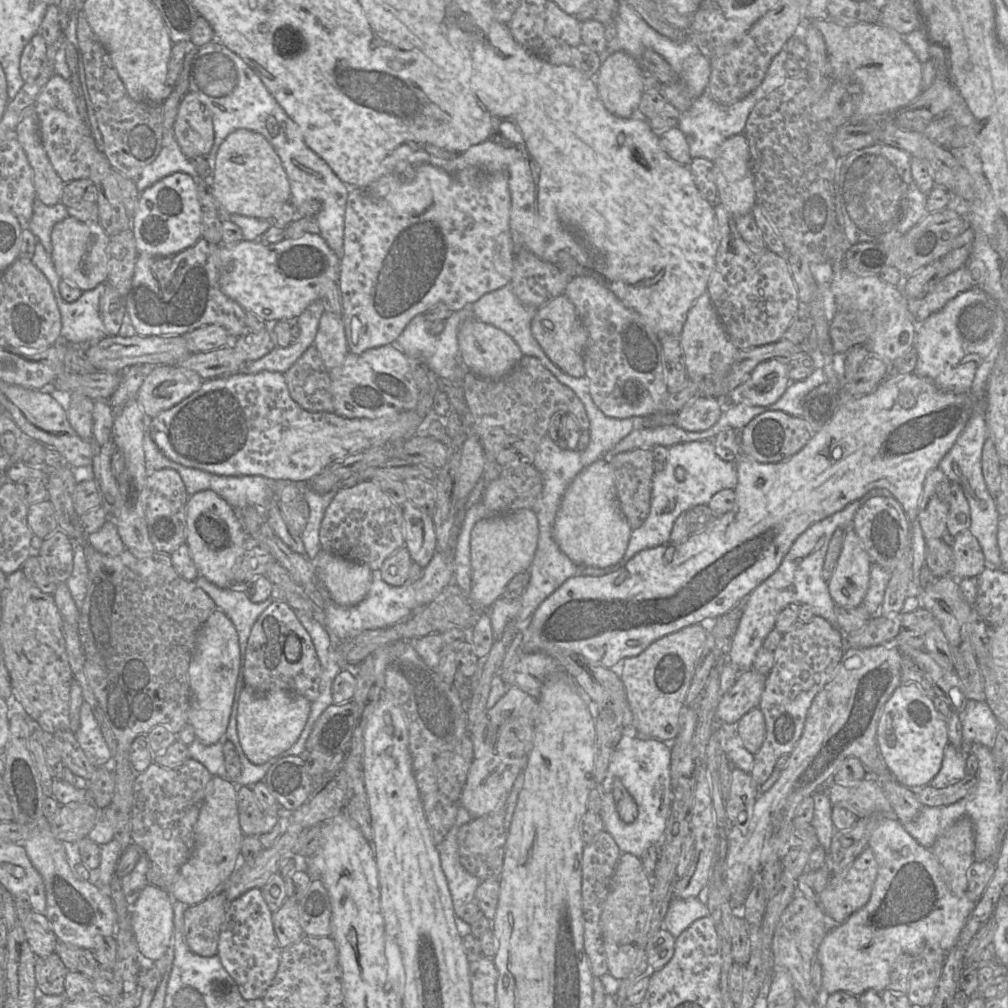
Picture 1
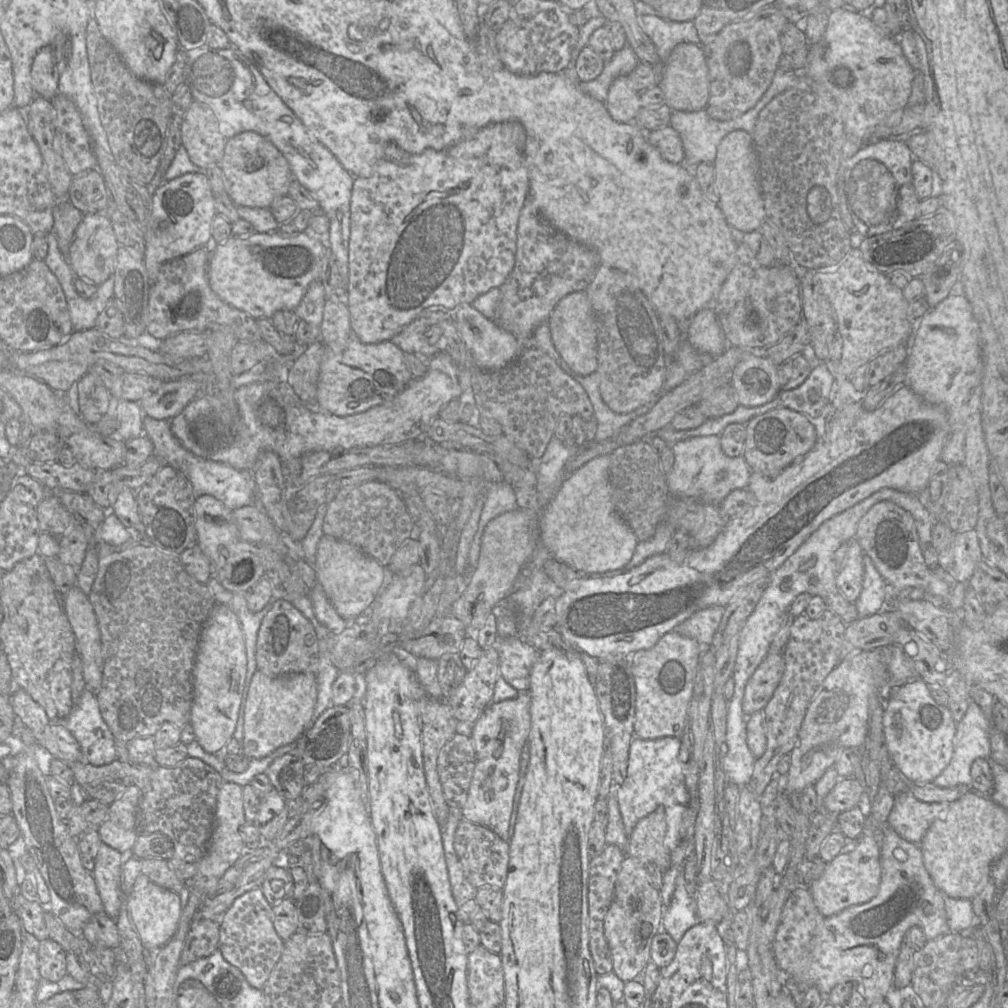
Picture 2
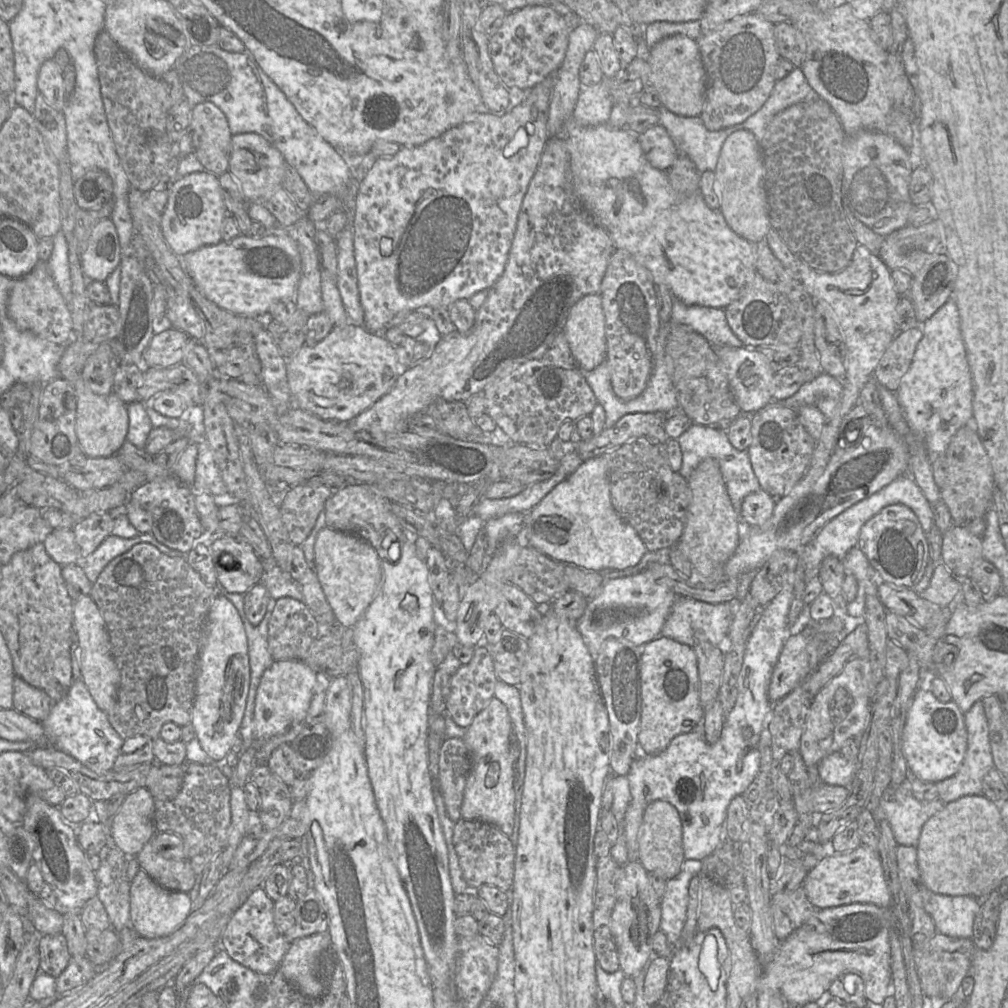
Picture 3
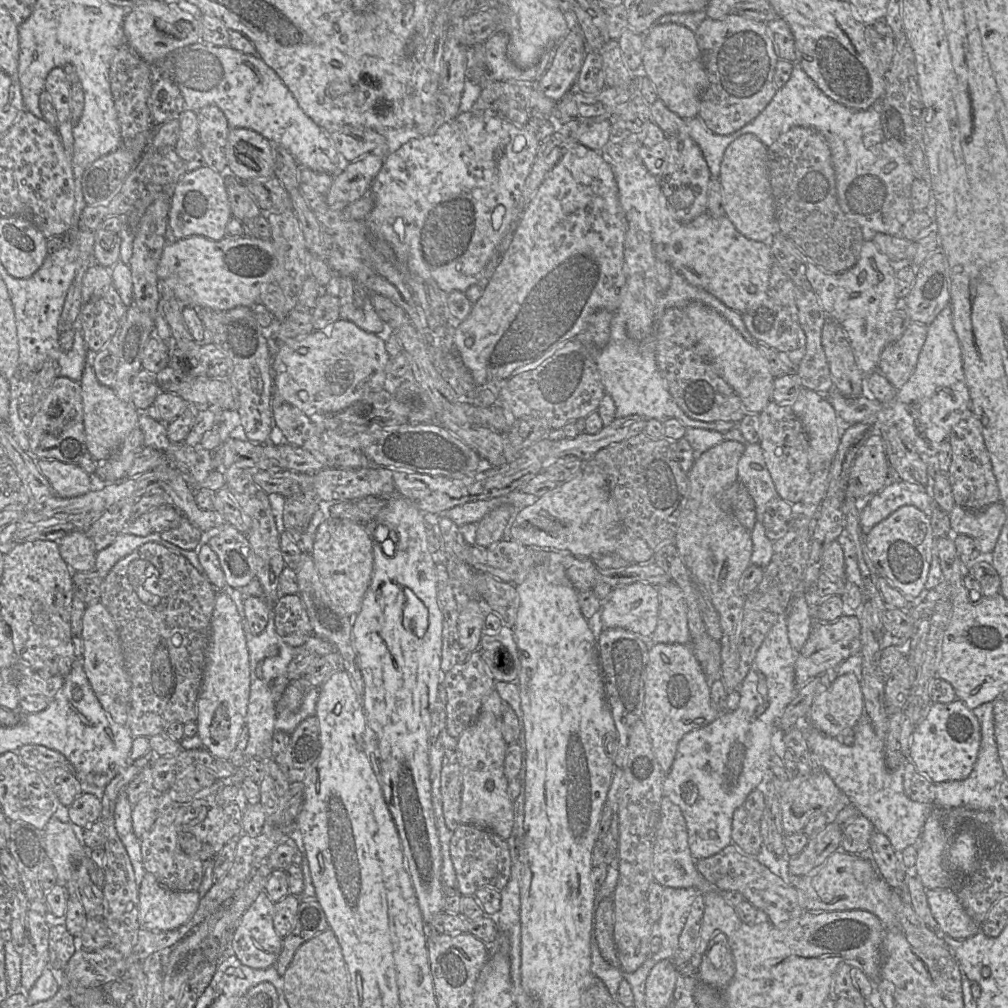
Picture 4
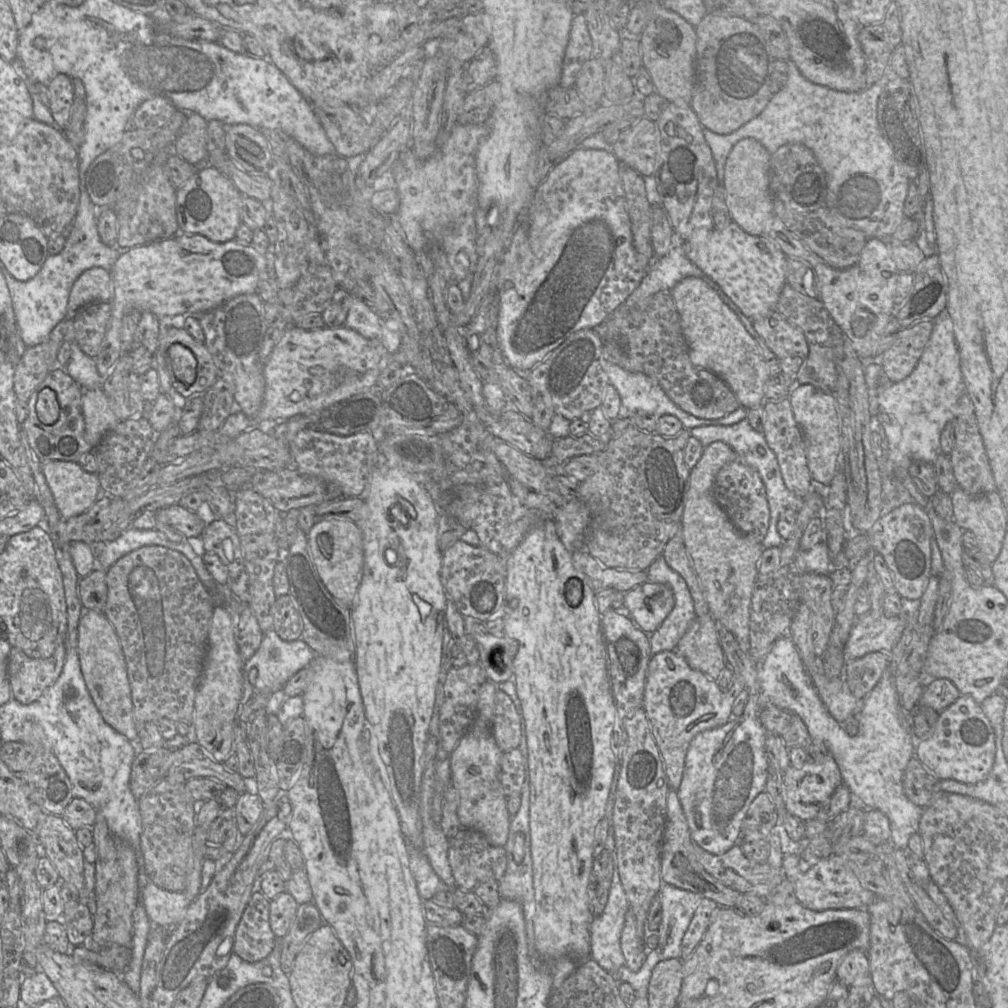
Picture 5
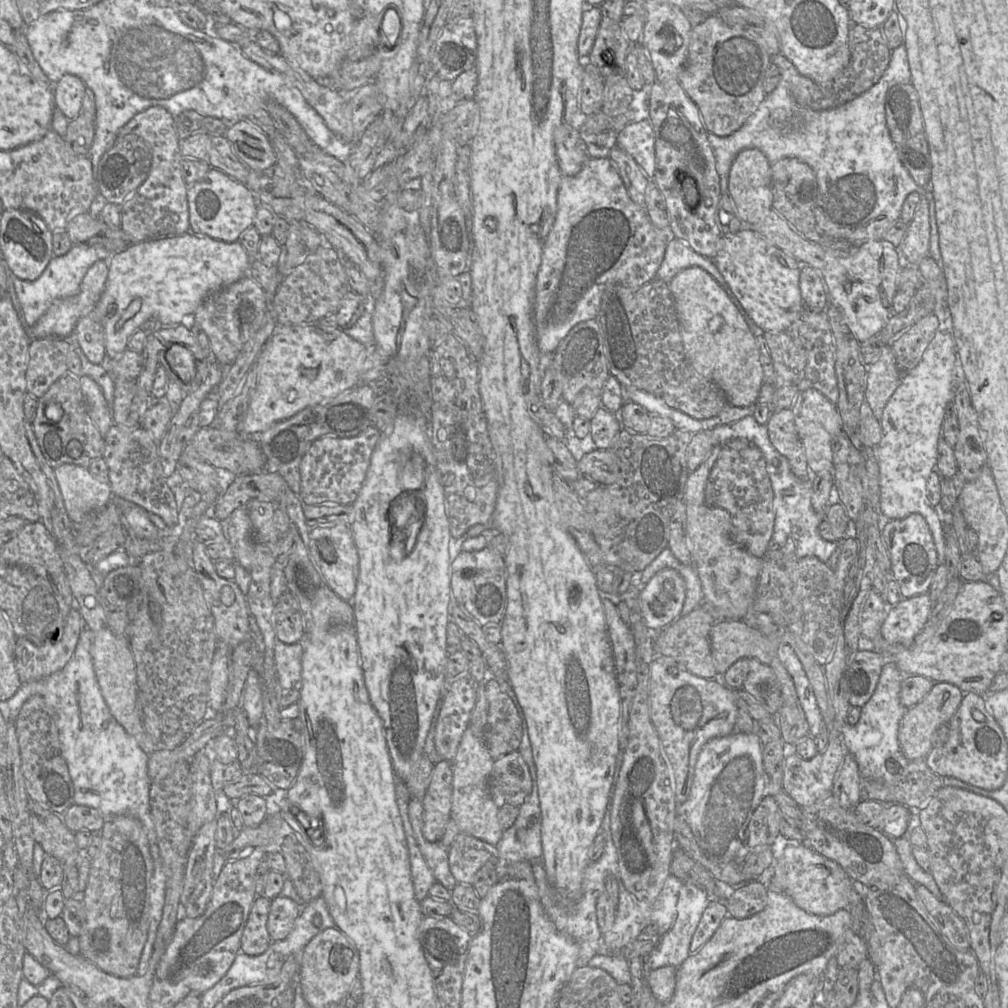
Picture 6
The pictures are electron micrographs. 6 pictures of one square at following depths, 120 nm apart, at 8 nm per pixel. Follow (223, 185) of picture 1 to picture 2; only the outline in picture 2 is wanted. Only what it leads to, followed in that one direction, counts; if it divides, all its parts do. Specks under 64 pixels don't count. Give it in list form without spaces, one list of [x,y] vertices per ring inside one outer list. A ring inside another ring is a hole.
[[[242,132],[226,140],[219,167],[223,171],[226,194],[236,206],[269,208],[275,200],[288,195],[292,173],[287,160],[269,140],[256,132]]]

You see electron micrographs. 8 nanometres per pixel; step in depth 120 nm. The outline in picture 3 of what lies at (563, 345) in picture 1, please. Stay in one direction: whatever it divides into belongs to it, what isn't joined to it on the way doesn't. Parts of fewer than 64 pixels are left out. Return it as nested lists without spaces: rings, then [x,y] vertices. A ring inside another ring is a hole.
[[[588,294],[572,306],[563,334],[579,368],[593,370],[605,360],[605,317],[599,294]]]

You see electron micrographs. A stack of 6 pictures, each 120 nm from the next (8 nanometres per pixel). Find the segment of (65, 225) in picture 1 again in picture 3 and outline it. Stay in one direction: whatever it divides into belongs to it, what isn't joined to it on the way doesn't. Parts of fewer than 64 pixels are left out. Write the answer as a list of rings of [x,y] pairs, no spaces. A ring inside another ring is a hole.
[[[110,217],[104,218],[92,229],[81,253],[83,274],[89,280],[105,282],[120,260],[121,249],[117,230]]]

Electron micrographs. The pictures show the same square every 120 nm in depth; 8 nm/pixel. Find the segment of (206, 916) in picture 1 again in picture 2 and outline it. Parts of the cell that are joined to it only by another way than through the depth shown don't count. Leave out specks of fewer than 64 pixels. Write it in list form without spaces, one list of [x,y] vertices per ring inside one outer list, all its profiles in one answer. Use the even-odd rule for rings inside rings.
[[[199,912],[191,922],[180,965],[209,957],[219,949],[219,921],[199,917]]]

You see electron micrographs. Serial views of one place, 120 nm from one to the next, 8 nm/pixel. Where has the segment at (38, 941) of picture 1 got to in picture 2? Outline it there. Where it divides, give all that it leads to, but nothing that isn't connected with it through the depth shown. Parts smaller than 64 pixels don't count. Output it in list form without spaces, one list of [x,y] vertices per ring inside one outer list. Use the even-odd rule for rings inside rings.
[[[17,893],[10,901],[10,905],[27,933],[36,937],[40,942],[49,938],[44,910],[39,902],[30,901],[21,893]]]

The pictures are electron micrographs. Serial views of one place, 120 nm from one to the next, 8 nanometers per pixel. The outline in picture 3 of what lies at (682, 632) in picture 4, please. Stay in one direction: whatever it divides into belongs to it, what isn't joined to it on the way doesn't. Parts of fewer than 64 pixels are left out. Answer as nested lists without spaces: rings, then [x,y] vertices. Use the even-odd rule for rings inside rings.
[[[678,597],[659,636],[671,638],[679,643],[693,647],[695,643],[694,633],[701,631],[707,641],[723,651],[734,613],[735,605],[730,602],[709,603],[688,597]]]

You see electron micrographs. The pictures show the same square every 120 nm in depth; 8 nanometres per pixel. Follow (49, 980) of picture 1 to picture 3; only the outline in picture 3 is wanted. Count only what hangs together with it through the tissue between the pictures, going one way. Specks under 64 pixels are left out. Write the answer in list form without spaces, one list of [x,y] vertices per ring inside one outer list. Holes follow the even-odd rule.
[[[62,933],[42,935],[39,942],[40,972],[57,978],[71,960],[66,938]]]

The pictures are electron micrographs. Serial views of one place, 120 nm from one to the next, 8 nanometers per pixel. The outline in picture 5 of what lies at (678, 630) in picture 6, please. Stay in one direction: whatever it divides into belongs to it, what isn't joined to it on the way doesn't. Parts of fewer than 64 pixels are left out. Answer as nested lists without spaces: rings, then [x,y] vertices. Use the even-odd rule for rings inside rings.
[[[710,613],[696,616],[674,651],[683,657],[688,665],[716,680],[726,667],[726,659],[719,642],[716,621]]]

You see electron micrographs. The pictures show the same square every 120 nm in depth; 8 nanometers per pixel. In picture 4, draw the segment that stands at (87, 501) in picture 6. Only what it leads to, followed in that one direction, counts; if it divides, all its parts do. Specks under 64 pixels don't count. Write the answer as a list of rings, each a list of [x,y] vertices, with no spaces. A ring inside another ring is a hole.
[[[32,457],[56,496],[78,497],[94,488],[94,476],[86,473],[78,464],[63,463],[54,458]]]

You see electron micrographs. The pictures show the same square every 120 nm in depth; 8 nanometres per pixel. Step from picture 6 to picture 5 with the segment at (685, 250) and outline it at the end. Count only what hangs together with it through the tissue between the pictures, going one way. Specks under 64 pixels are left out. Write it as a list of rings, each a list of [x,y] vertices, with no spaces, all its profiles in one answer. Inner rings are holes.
[[[675,239],[672,243],[669,252],[660,258],[654,258],[653,262],[650,264],[644,278],[642,279],[639,286],[626,298],[624,301],[626,306],[635,311],[644,311],[649,303],[649,298],[659,291],[670,291],[679,281],[686,277],[697,277],[703,280],[711,289],[713,289],[718,296],[727,304],[739,317],[743,325],[749,334],[754,338],[762,338],[759,336],[757,331],[753,326],[753,321],[747,317],[739,309],[739,307],[723,292],[720,286],[715,283],[710,277],[708,277],[704,272],[702,272],[695,264],[693,264],[684,250],[684,241]]]

